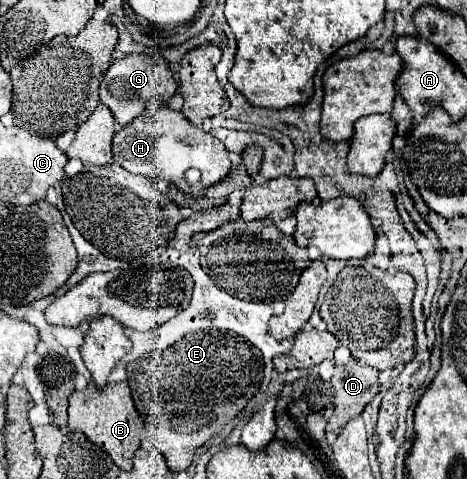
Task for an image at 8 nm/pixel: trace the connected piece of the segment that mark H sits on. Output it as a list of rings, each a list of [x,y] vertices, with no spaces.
[[[165,104],[151,106],[143,116],[119,130],[113,138],[113,158],[125,170],[143,174],[151,180],[167,180],[189,196],[199,196],[203,188],[219,182],[229,174],[231,162],[221,140],[197,128],[177,110]]]

